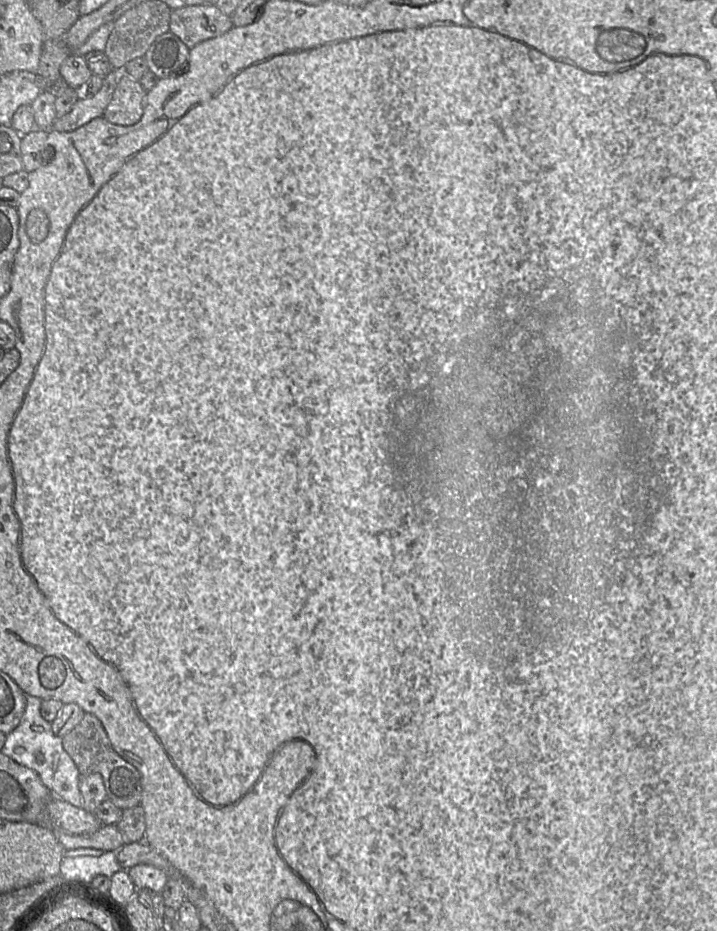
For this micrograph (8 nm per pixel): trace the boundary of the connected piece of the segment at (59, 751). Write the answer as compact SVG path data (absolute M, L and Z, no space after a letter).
M26 695L26 708L19 725L6 735L1 752L20 765L35 771L52 795L76 806L83 807L83 799L79 790L80 772L73 759L65 751L62 738L52 731L51 723L40 713L42 699Z

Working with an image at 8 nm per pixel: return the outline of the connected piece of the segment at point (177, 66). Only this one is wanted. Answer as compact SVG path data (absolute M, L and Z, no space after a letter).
M168 31L156 38L143 58L149 70L161 79L185 69L189 54L190 48L175 34Z

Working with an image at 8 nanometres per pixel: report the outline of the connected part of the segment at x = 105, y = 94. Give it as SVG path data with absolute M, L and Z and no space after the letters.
M112 69L104 78L103 86L94 95L81 95L72 110L63 117L56 118L52 130L73 131L91 120L103 116L110 103L120 74L123 70Z

